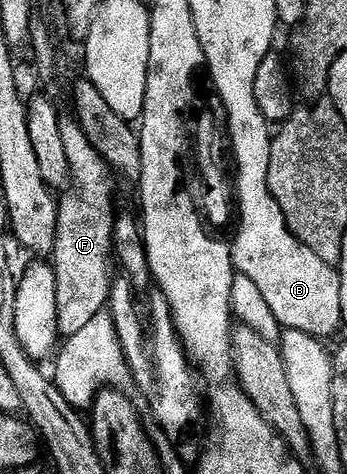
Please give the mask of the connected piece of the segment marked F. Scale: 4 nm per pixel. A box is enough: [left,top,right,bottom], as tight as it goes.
[51,119,115,338]

